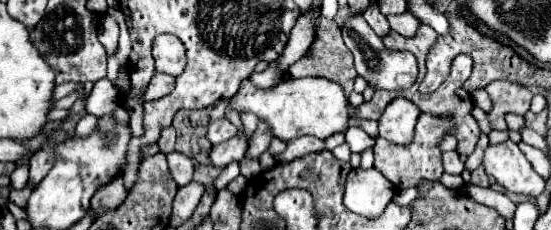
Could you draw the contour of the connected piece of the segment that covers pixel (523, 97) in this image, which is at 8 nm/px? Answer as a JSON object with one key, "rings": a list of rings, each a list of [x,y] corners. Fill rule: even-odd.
{"rings":[[[496,80],[494,84],[486,86],[486,92],[492,100],[492,110],[486,112],[486,116],[493,129],[507,129],[507,124],[504,122],[506,112],[516,112],[524,116],[530,110],[532,92],[526,90],[524,86],[518,86],[506,80]]]}

